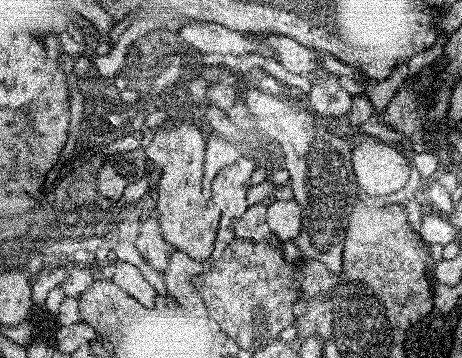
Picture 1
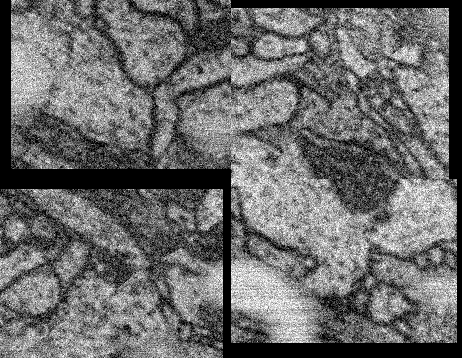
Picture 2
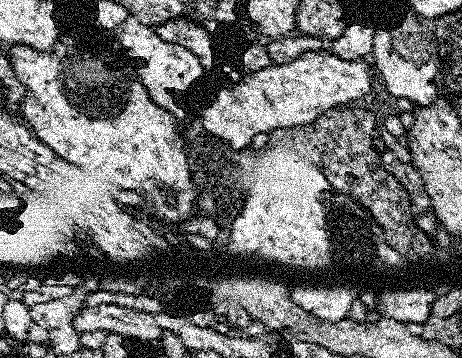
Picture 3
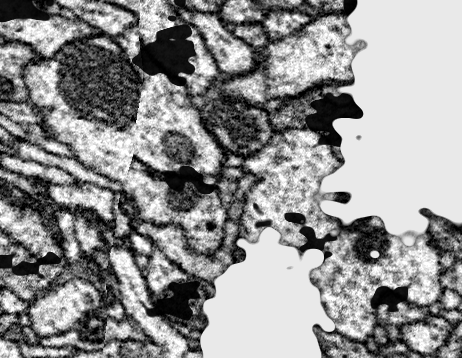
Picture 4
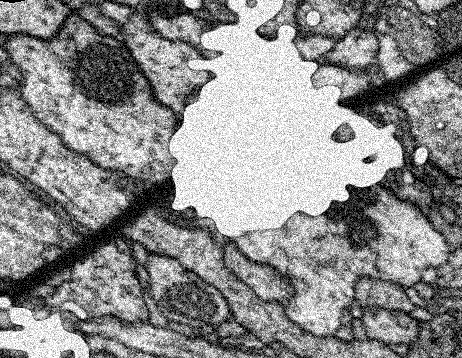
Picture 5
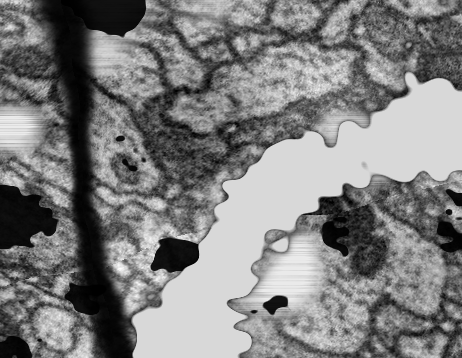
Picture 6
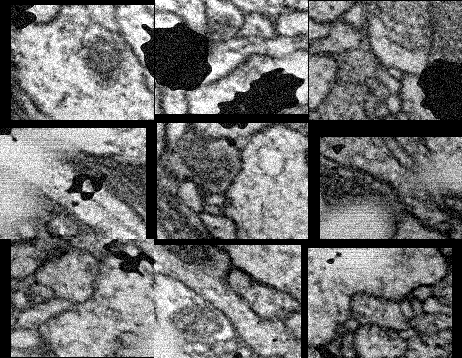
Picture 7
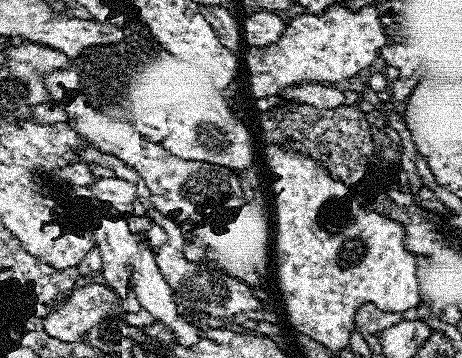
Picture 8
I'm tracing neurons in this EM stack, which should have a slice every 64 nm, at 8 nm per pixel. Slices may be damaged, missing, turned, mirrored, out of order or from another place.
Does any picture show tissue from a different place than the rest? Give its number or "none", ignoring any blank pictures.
1

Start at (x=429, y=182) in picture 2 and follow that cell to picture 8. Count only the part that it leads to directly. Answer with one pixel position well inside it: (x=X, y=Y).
(x=294, y=233)

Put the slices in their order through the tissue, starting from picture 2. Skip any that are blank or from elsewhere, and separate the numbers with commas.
2, 7, 5, 3, 6, 4, 8

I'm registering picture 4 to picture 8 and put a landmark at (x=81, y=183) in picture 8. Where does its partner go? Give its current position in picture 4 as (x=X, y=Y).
(x=62, y=183)

